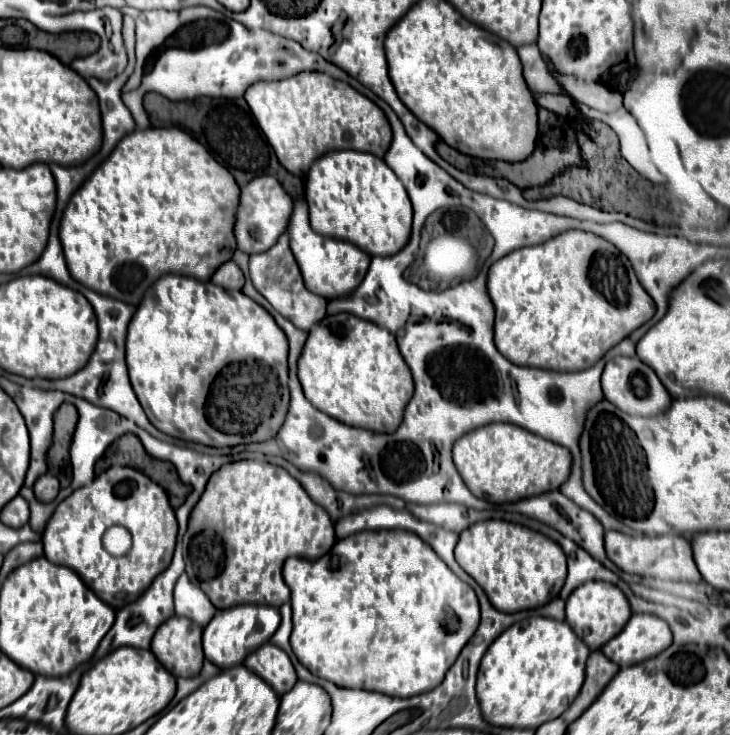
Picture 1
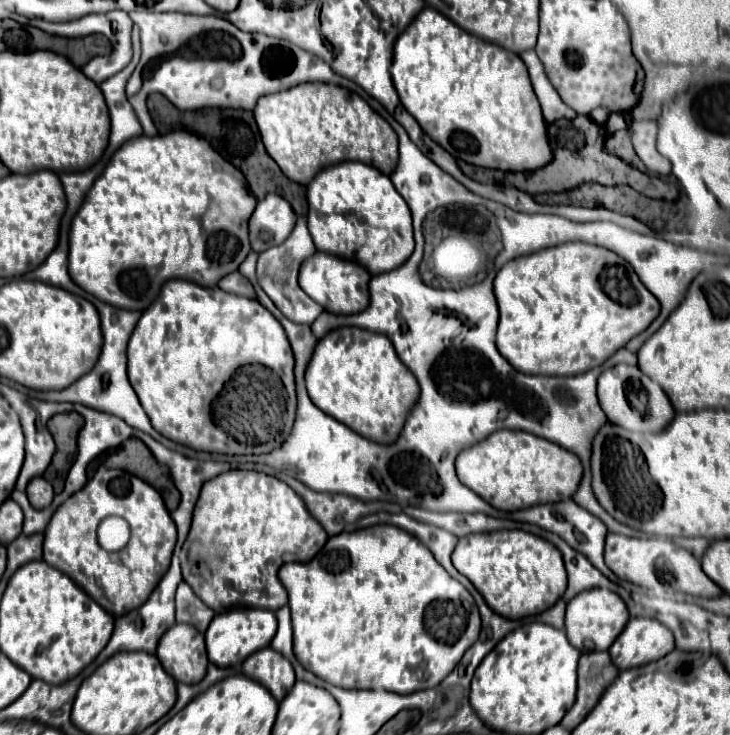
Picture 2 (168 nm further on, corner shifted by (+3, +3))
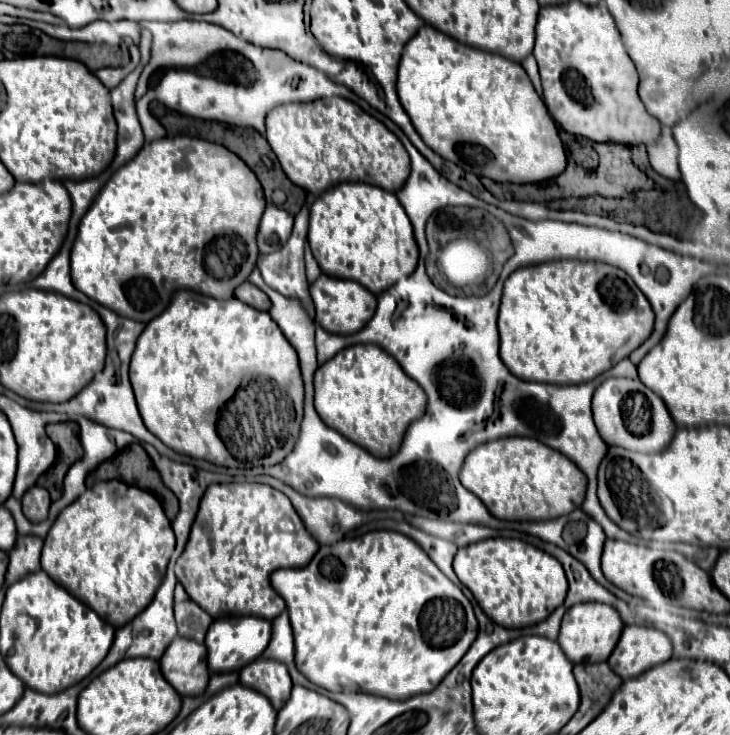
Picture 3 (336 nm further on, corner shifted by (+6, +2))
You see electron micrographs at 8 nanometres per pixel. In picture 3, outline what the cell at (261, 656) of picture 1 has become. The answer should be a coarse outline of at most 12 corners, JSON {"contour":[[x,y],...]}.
{"contour":[[263,656],[239,682],[281,710],[291,694],[287,666]]}

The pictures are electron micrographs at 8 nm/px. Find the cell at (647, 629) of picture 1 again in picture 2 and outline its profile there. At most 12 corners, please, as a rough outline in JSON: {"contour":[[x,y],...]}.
{"contour":[[656,619],[628,621],[608,653],[624,671],[658,661],[674,635]]}

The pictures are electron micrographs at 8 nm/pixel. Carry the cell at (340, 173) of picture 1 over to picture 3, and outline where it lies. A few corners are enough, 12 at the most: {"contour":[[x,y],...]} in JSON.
{"contour":[[365,182],[317,196],[323,272],[373,294],[419,258],[397,196]]}

